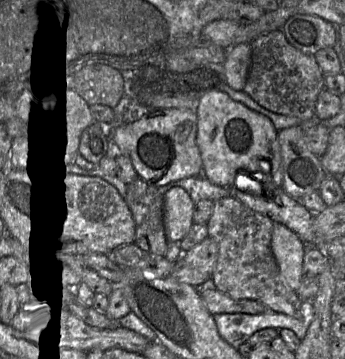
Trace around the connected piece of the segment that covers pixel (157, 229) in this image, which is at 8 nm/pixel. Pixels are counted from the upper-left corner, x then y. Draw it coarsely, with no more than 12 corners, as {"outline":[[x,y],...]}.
{"outline":[[137,176],[124,197],[135,223],[134,243],[165,256],[164,194]]}

